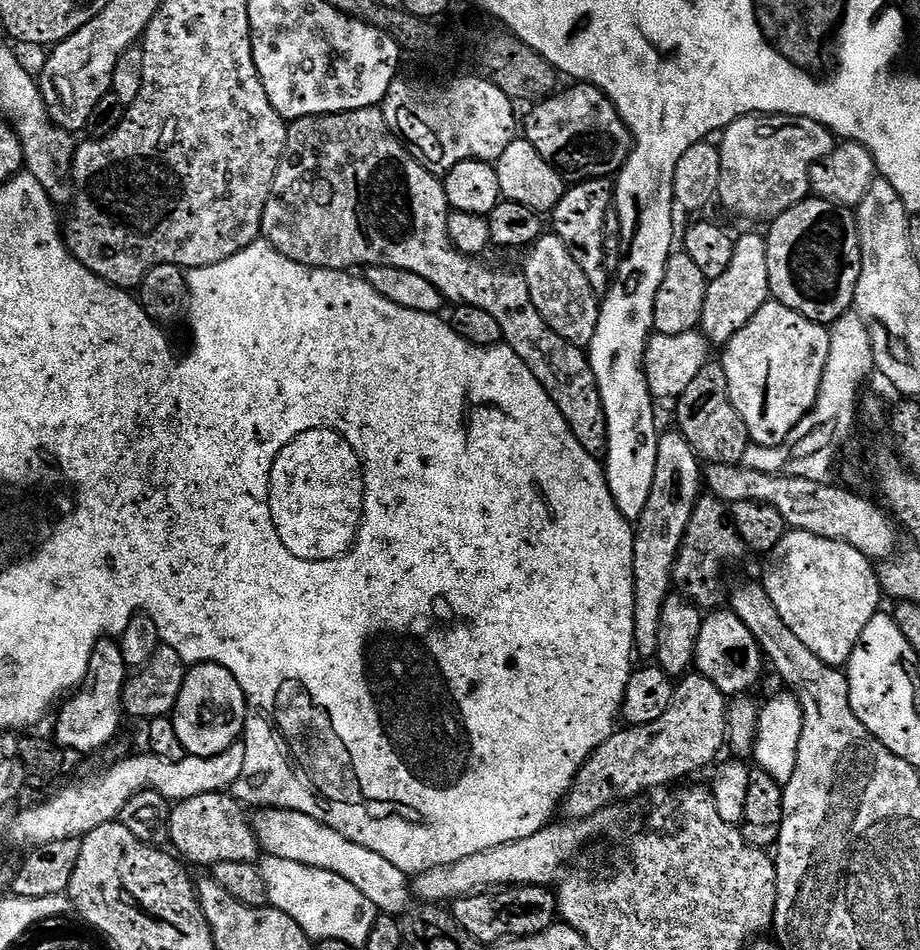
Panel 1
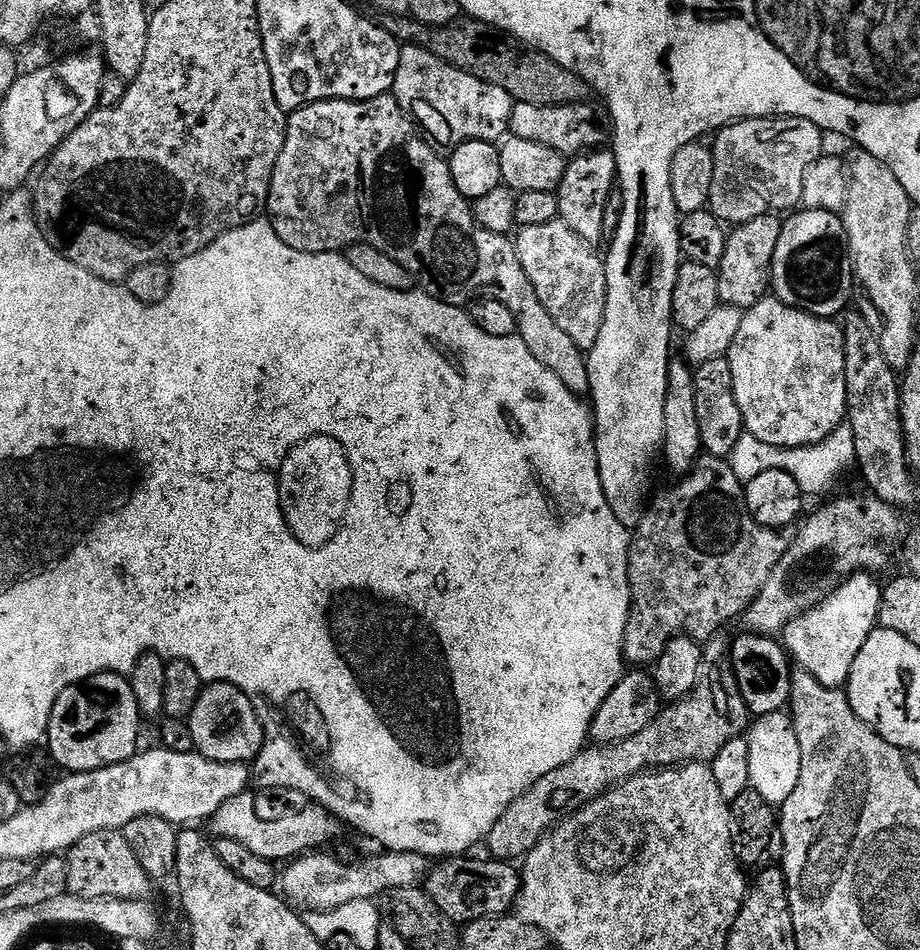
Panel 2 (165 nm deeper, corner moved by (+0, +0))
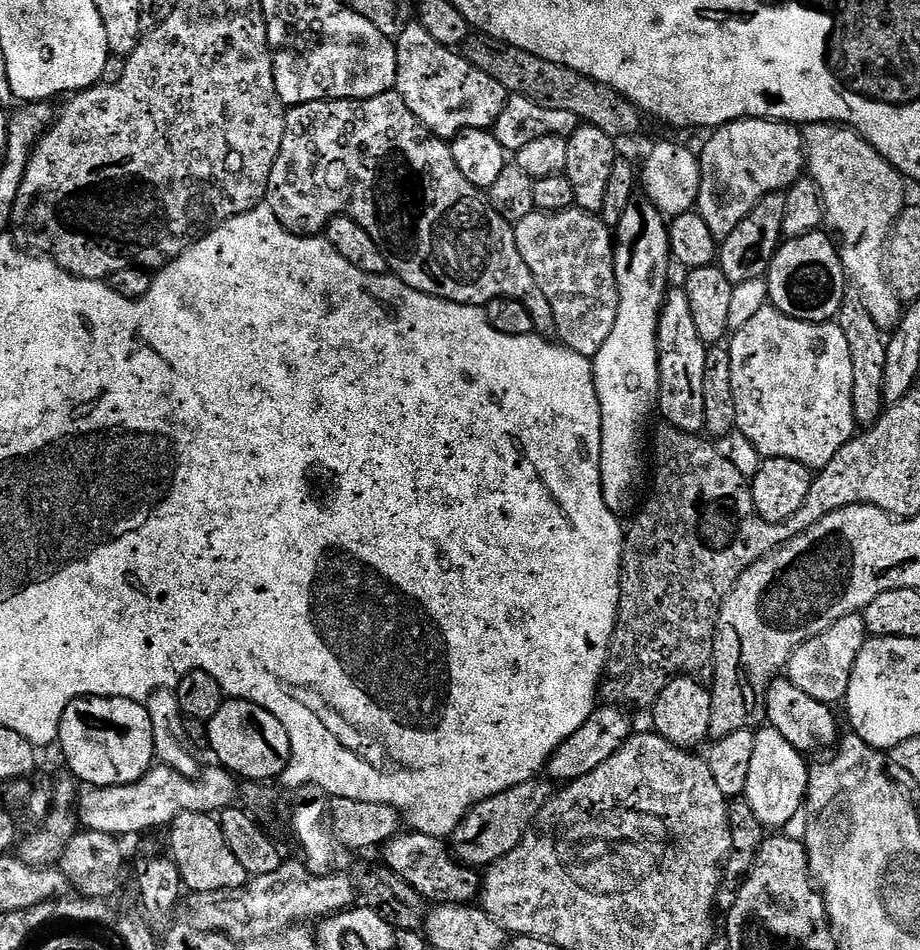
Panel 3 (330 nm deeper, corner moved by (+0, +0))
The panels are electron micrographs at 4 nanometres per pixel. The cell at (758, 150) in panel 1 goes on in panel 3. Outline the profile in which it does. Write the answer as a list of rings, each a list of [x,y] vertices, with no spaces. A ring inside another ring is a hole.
[[[751,118],[747,120],[733,120],[731,124],[723,124],[721,128],[715,129],[711,133],[712,136],[704,144],[704,149],[699,149],[698,157],[701,166],[701,190],[698,194],[697,202],[695,205],[695,211],[700,213],[701,218],[706,222],[706,226],[710,226],[710,230],[718,238],[723,238],[730,235],[730,233],[738,226],[738,222],[742,222],[746,219],[754,209],[761,207],[762,201],[760,199],[763,196],[768,196],[771,192],[781,190],[787,190],[796,183],[797,180],[801,179],[802,173],[806,168],[806,145],[801,129],[797,125],[790,124],[787,122],[777,122],[775,120],[753,120]]]

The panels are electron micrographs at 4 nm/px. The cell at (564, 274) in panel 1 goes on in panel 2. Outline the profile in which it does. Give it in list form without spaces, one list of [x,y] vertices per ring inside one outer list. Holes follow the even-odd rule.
[[[554,219],[546,226],[526,226],[514,236],[516,257],[522,270],[534,286],[538,302],[546,308],[546,314],[554,318],[559,329],[587,354],[598,342],[598,330],[606,314],[608,301],[608,269],[605,261],[566,222]]]

